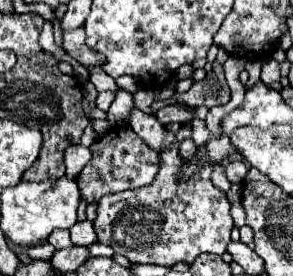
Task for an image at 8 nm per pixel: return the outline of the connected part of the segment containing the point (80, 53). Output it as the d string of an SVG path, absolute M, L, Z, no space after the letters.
M82 26L76 28L76 30L64 32L62 48L66 50L66 54L70 54L82 66L102 66L104 60L106 60L106 58L102 58L102 54L98 54L96 50L90 50L84 44L84 28Z

